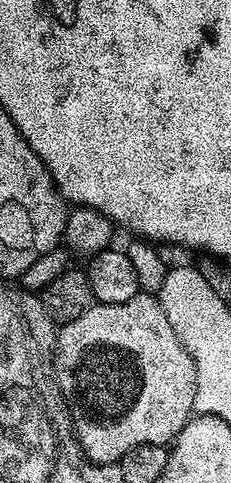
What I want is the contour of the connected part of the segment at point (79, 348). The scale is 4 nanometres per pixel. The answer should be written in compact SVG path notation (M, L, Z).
M139 294L128 298L128 302L119 304L91 304L84 314L80 314L75 320L69 320L61 325L56 332L56 343L52 349L52 371L58 385L58 391L66 402L66 411L70 413L70 419L74 426L74 435L78 438L78 445L86 455L86 459L94 464L117 465L119 456L124 455L132 446L144 446L145 444L169 445L178 432L191 419L194 412L194 391L196 390L196 368L192 358L172 330L168 326L168 318L164 318L164 310L158 305L158 297L154 294Z

